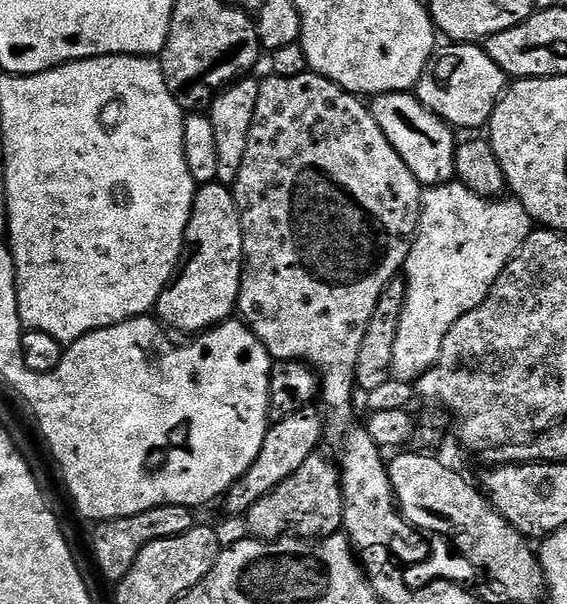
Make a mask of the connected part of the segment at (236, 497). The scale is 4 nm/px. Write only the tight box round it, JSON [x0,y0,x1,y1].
[222,408,326,515]

